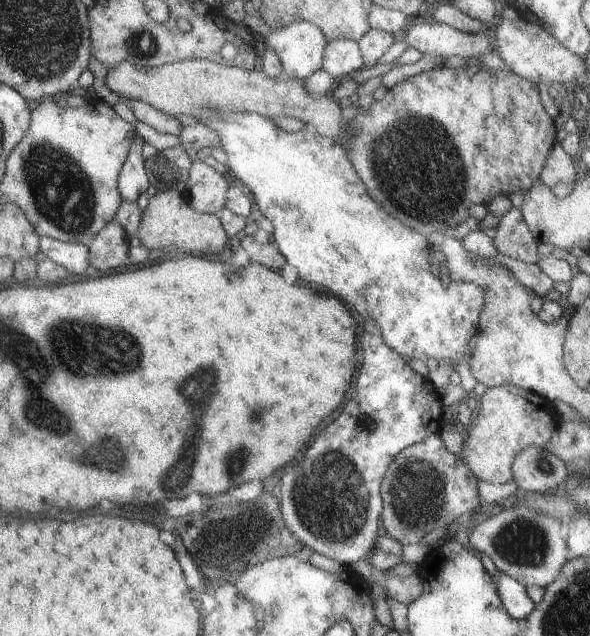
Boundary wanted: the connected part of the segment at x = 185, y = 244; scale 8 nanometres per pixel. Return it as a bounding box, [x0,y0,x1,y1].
[135,190,227,256]

